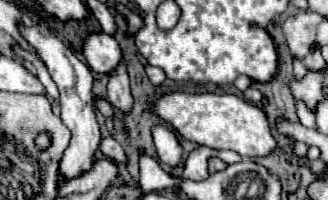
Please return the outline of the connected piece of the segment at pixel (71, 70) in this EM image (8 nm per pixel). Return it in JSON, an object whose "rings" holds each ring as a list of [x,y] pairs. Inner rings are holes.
{"rings":[[[32,17],[32,23],[30,25],[22,25],[20,27],[22,35],[26,37],[26,41],[38,49],[42,61],[46,63],[48,71],[50,71],[50,77],[54,79],[54,83],[58,85],[58,91],[60,91],[60,107],[62,107],[62,123],[70,129],[72,133],[72,139],[70,139],[70,145],[68,149],[64,151],[60,163],[58,163],[58,171],[62,175],[64,181],[72,181],[76,177],[82,177],[84,173],[88,173],[92,169],[92,163],[94,163],[94,157],[96,157],[96,151],[98,151],[98,145],[100,145],[100,127],[98,127],[98,121],[96,121],[96,107],[94,107],[94,93],[92,93],[92,73],[88,69],[86,63],[82,63],[74,51],[54,33],[50,33],[48,37],[42,35],[40,31],[40,23]]]}

